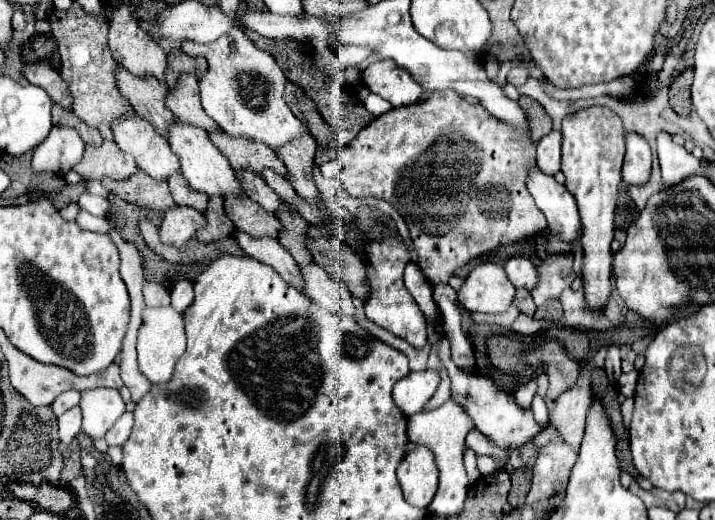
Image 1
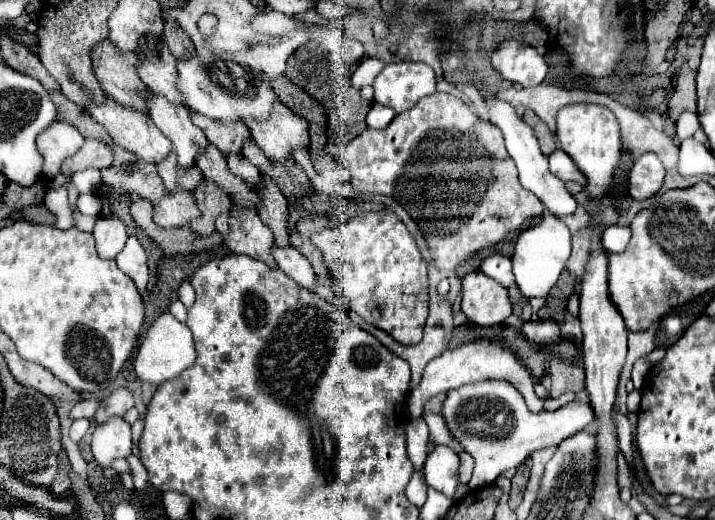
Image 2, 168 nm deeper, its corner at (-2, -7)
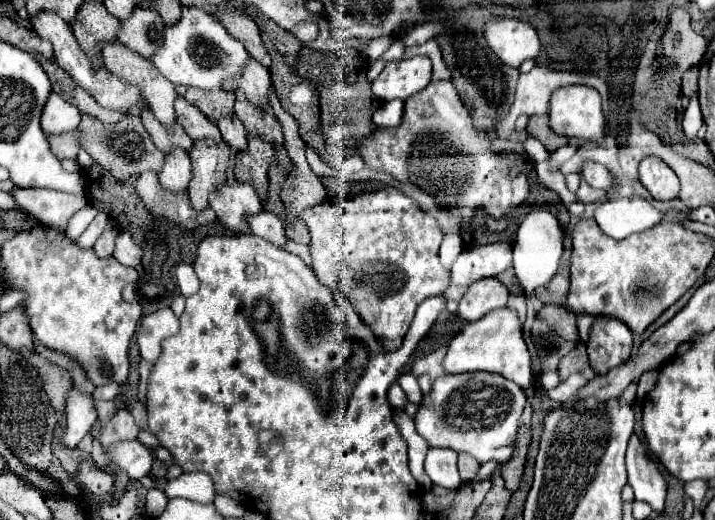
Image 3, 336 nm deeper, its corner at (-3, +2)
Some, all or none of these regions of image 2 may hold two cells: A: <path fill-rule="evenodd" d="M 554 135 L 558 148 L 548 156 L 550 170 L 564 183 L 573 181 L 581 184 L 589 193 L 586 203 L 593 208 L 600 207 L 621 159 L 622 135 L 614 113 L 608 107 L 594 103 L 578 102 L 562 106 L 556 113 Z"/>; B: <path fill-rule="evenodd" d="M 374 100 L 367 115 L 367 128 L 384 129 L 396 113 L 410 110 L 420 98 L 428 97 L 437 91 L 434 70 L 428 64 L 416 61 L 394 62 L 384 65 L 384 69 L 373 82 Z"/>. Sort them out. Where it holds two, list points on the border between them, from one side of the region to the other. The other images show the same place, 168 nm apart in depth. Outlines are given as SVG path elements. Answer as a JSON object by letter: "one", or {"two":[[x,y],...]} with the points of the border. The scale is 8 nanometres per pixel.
{"A":{"two":[[558,148],[580,170],[586,187]]},"B":{"two":[[372,102],[387,105],[397,112]]}}

